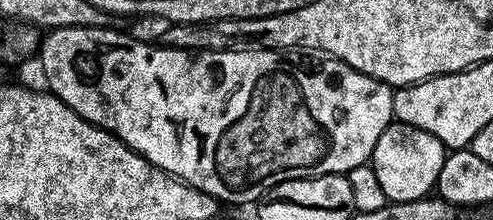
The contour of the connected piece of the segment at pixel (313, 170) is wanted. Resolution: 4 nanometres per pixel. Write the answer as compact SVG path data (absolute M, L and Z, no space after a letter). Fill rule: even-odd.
M116 27L51 29L43 37L38 49L39 55L44 55L44 76L48 79L47 87L53 96L58 97L66 106L70 106L82 118L91 124L108 131L129 144L134 151L158 166L163 172L177 176L185 184L194 186L206 194L210 194L218 202L224 200L228 204L248 204L259 201L264 193L270 191L287 180L308 180L311 176L338 176L354 170L358 166L369 163L374 146L378 146L378 138L382 138L382 130L393 123L392 93L393 89L373 76L354 70L349 64L335 58L317 58L312 54L285 54L275 48L259 48L258 50L218 50L217 52L191 52L177 48L165 48L159 42L147 44L136 36L131 36L128 30Z

